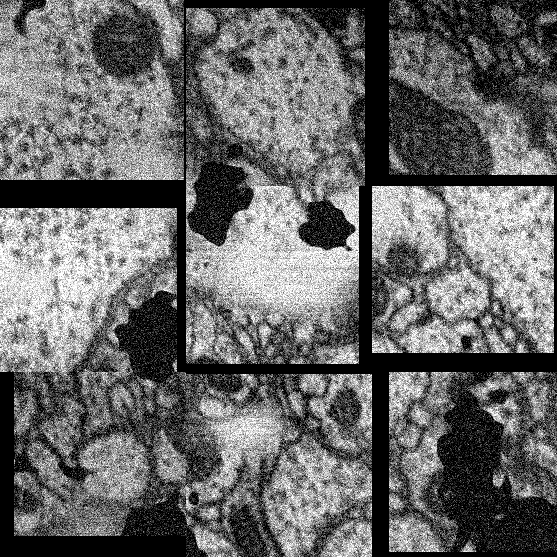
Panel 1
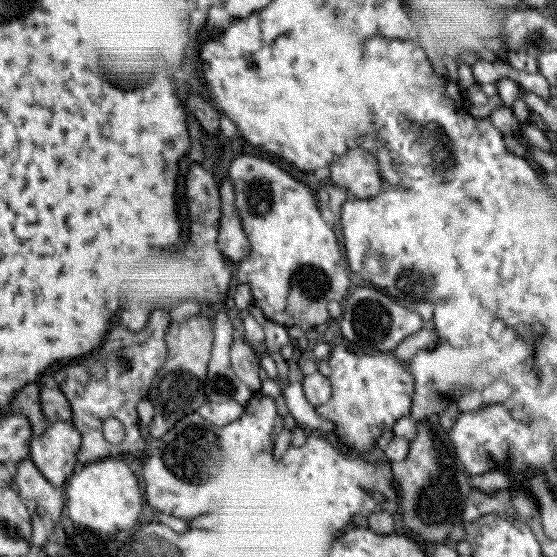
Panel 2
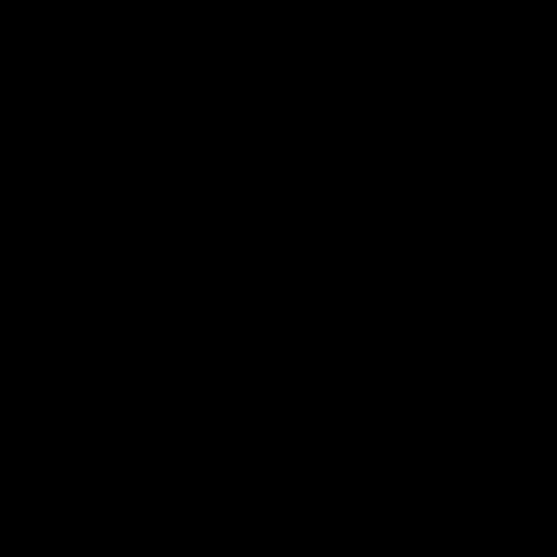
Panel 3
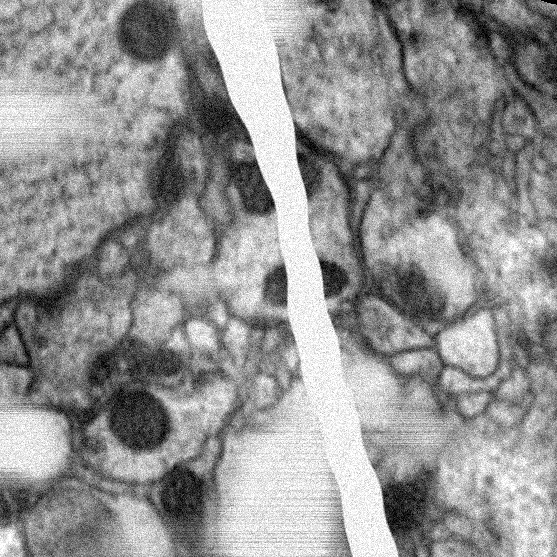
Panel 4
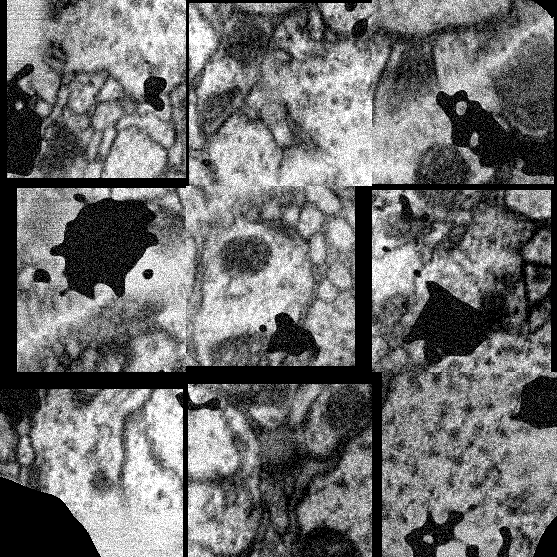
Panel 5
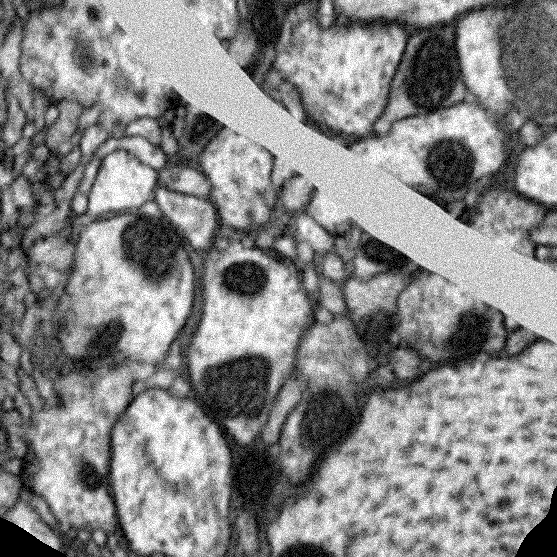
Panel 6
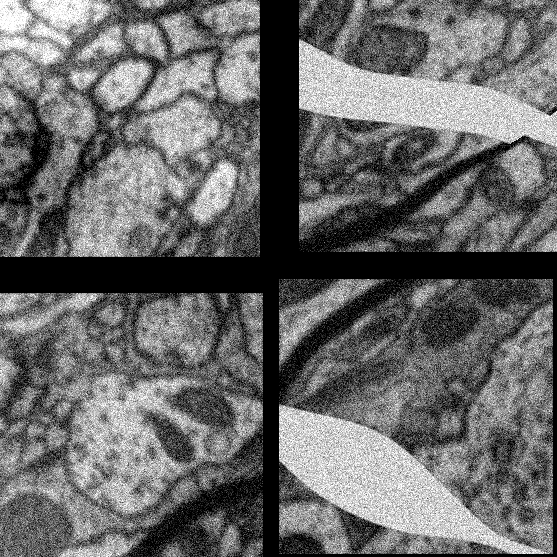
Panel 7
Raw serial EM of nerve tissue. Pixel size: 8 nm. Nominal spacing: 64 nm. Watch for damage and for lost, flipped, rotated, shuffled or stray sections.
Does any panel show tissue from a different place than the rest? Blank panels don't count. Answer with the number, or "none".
7

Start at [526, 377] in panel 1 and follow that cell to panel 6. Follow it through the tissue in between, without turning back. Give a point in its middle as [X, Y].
[91, 138]

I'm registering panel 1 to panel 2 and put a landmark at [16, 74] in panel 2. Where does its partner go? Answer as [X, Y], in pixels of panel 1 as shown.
[9, 60]

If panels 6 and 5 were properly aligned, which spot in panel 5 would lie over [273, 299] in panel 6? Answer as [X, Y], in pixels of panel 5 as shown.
[275, 276]

